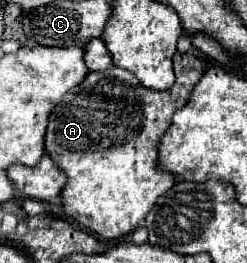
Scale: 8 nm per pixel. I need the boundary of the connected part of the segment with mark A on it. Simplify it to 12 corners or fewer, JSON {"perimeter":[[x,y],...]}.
{"perimeter":[[116,66],[48,118],[62,208],[104,240],[172,188],[156,148],[204,74],[162,94]]}

